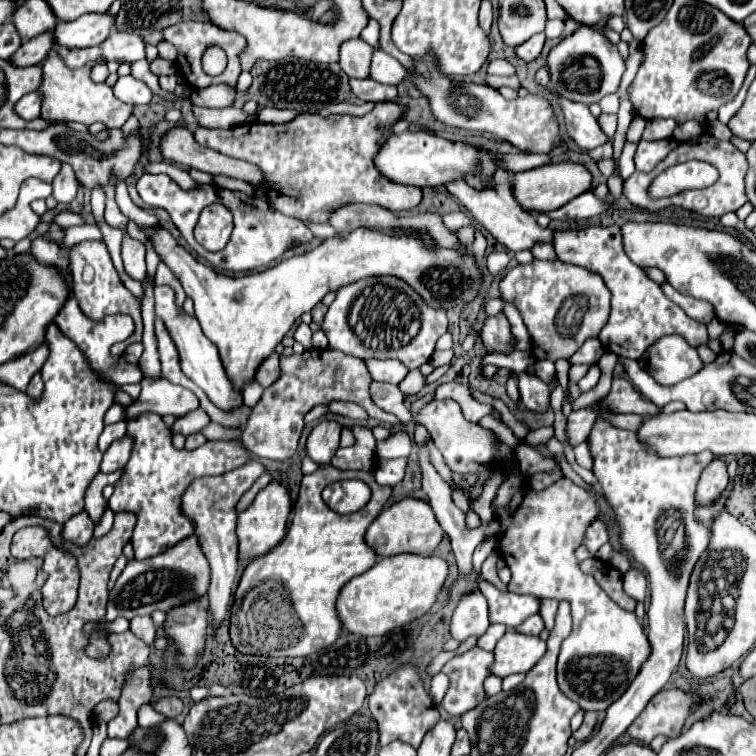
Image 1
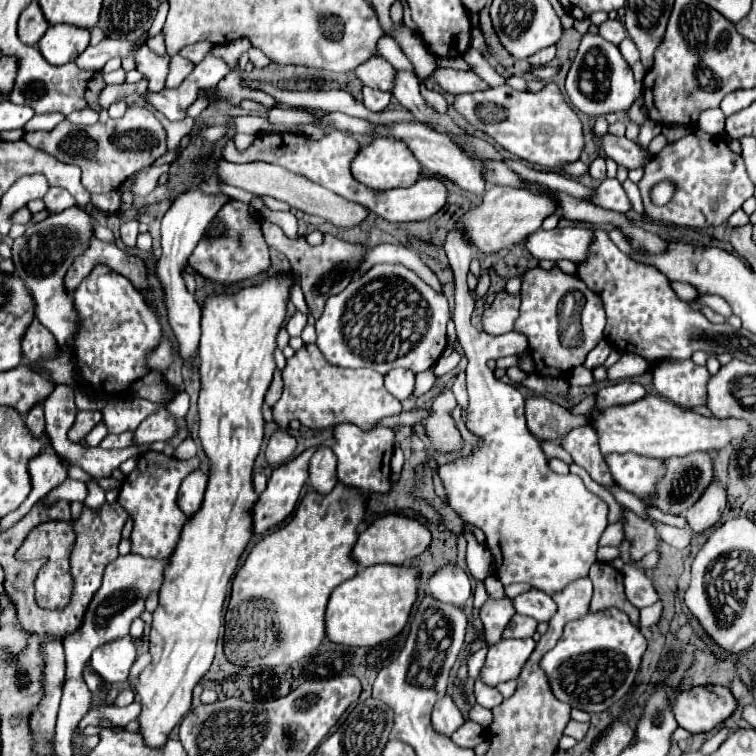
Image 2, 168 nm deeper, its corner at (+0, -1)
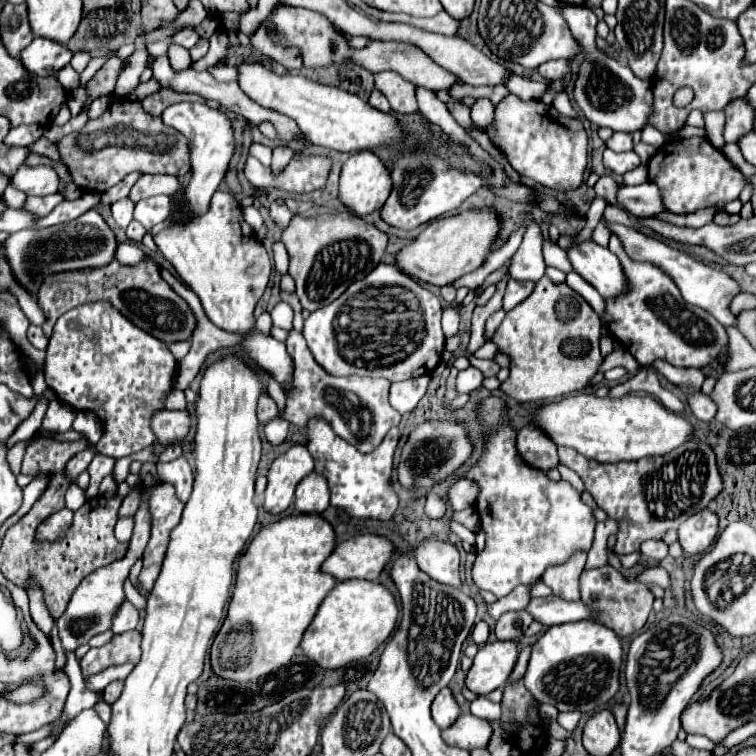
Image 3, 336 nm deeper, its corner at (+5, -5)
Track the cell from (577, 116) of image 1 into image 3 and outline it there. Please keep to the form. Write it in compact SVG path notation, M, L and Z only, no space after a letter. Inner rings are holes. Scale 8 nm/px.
M605 149L605 153L603 153L603 163L605 163L607 169L611 169L611 171L617 173L617 175L625 175L627 171L631 171L631 169L635 169L635 167L641 165L641 161L639 161L639 157L637 157L635 151L615 153L615 151L611 151L611 149Z

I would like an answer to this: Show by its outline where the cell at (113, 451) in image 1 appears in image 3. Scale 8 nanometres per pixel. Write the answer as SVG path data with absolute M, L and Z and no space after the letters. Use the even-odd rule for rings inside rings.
M159 411L153 417L153 431L159 443L171 443L173 439L183 439L191 429L189 411Z

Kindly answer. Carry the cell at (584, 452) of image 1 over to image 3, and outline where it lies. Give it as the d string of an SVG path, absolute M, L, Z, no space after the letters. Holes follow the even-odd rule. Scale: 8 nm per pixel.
M689 437L689 439L691 441L685 441L679 449L673 449L671 453L665 453L663 457L643 457L637 461L619 461L619 463L599 463L599 461L583 457L581 453L577 453L573 449L559 447L561 463L565 467L573 469L583 479L585 491L593 495L598 507L607 513L607 517L617 521L619 531L617 531L615 551L619 555L639 551L639 545L647 539L663 539L663 535L669 529L677 529L687 517L705 509L709 505L709 501L713 501L721 493L723 481L721 481L721 475L717 469L715 451L711 449L711 445L707 445L705 441L701 441L697 437Z

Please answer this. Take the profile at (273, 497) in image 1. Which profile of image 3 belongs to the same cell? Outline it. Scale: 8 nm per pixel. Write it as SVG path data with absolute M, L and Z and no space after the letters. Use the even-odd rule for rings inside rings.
M293 445L289 451L279 455L269 469L263 503L265 511L275 515L285 511L293 501L295 487L309 473L313 473L313 457L305 449L305 445Z

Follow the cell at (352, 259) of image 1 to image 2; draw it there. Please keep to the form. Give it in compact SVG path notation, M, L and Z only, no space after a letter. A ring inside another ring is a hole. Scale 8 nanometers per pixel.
M280 271L280 273L272 273L272 275L266 275L260 283L256 285L250 285L250 287L244 287L236 293L212 293L204 299L204 305L202 305L202 339L200 339L200 359L202 359L202 365L200 365L200 381L202 381L202 389L200 389L200 397L198 397L198 411L200 411L200 441L202 441L202 447L204 447L204 453L210 457L212 461L212 473L210 473L210 479L208 479L208 489L206 489L206 495L204 495L204 503L200 507L200 511L196 515L192 515L182 533L180 533L180 541L170 557L170 565L164 573L164 583L162 583L162 589L160 589L160 603L158 603L158 609L152 613L154 621L152 621L152 629L150 629L150 655L152 655L152 663L140 673L138 677L138 683L136 683L136 693L140 697L140 703L142 703L142 715L138 717L140 721L140 731L144 733L144 739L150 747L162 747L164 741L168 739L168 733L180 723L180 719L188 713L190 709L190 701L192 701L192 689L194 685L204 677L204 673L210 669L212 665L212 659L214 659L214 649L216 649L216 641L218 641L218 633L220 633L220 613L222 613L222 605L224 605L224 599L226 599L226 593L228 593L228 583L236 571L236 565L238 565L238 557L242 555L246 543L250 541L252 537L252 517L248 517L248 509L252 509L254 501L258 501L258 495L254 493L252 489L252 465L254 465L254 459L260 451L260 445L262 445L262 437L264 437L264 419L262 419L262 413L260 413L260 407L264 403L264 395L266 395L266 389L272 381L272 373L276 369L276 363L274 363L274 349L276 349L276 335L278 331L282 329L284 321L286 321L286 309L288 309L288 301L290 301L290 289L294 287L294 283L298 281L298 277L292 273L292 271Z

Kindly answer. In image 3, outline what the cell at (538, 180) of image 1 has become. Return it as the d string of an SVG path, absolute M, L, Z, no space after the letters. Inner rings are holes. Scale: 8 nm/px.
M489 209L463 211L455 217L435 219L419 233L419 237L413 243L405 245L395 255L393 265L399 271L407 273L411 279L417 279L419 283L437 285L437 287L451 285L461 275L471 273L483 265L485 257L489 255L489 251L495 243L499 223L501 223L499 217Z

